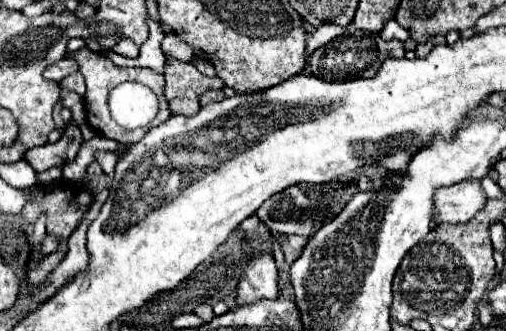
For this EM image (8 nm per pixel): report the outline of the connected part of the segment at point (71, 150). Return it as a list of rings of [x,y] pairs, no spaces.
[[[69,124],[59,142],[31,148],[31,152],[27,152],[27,156],[23,156],[23,160],[27,160],[35,172],[43,172],[53,166],[63,166],[65,162],[75,160],[79,148],[81,148],[81,142],[83,142],[83,138],[81,138],[79,126]]]

